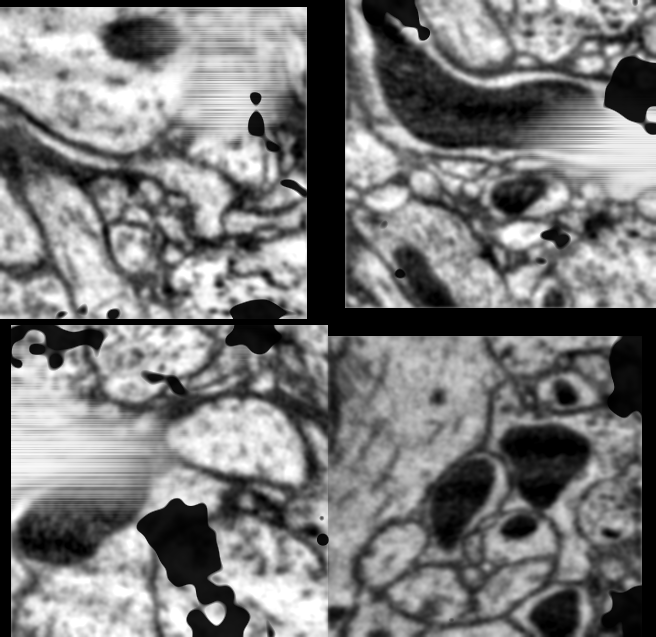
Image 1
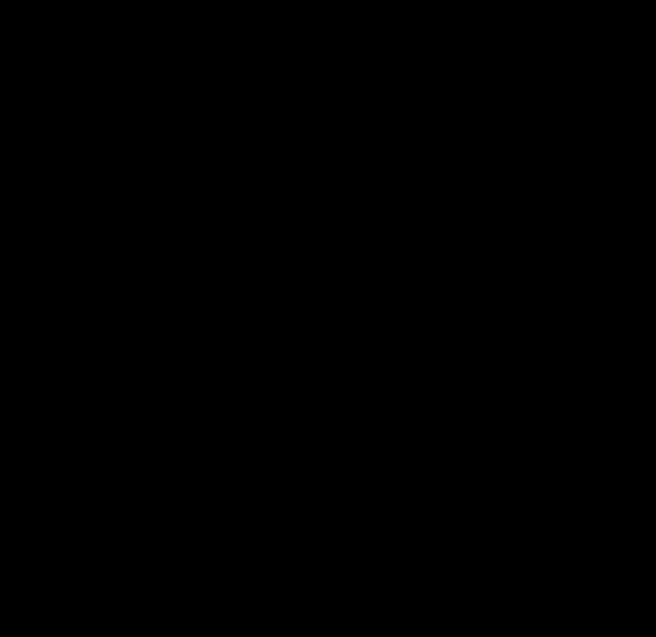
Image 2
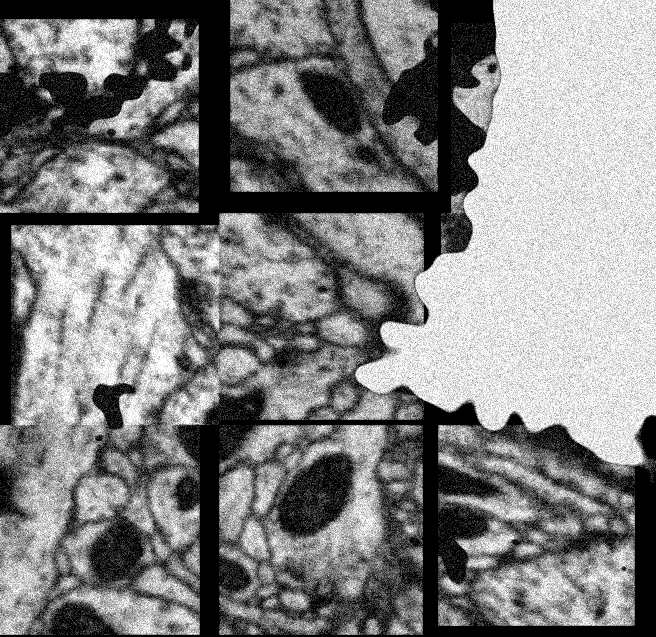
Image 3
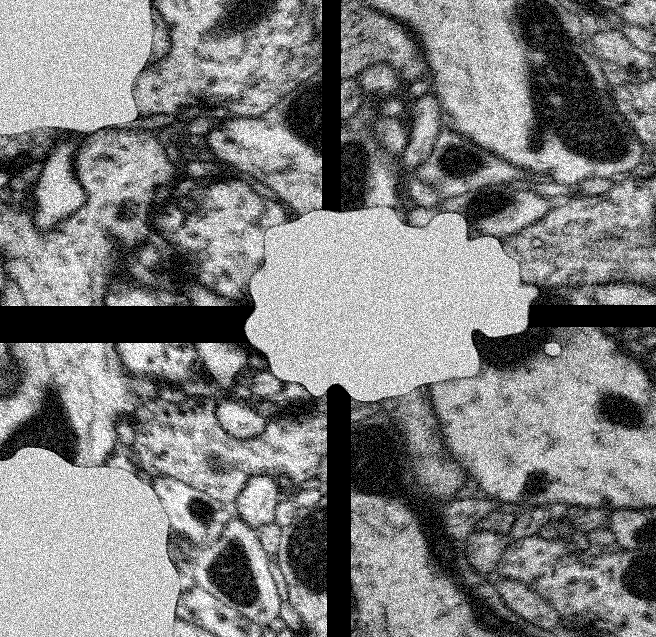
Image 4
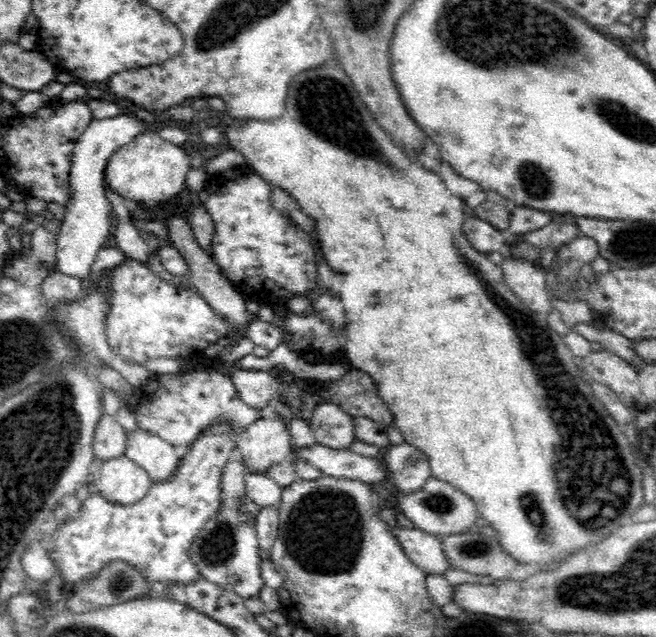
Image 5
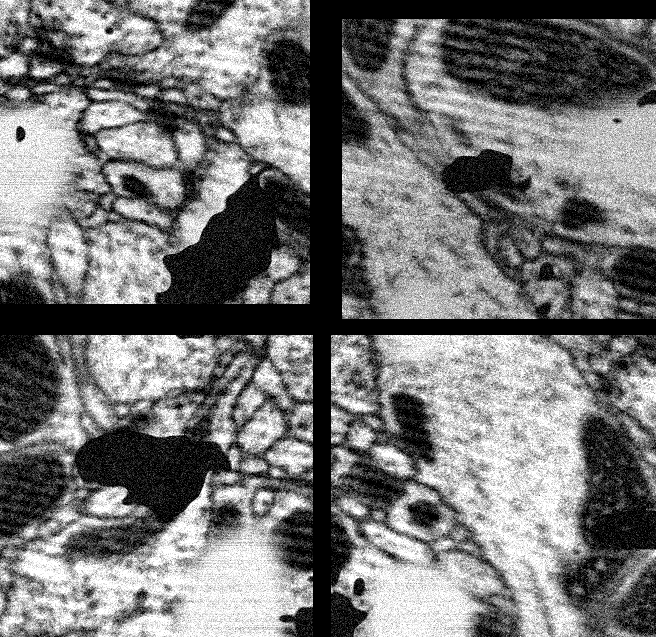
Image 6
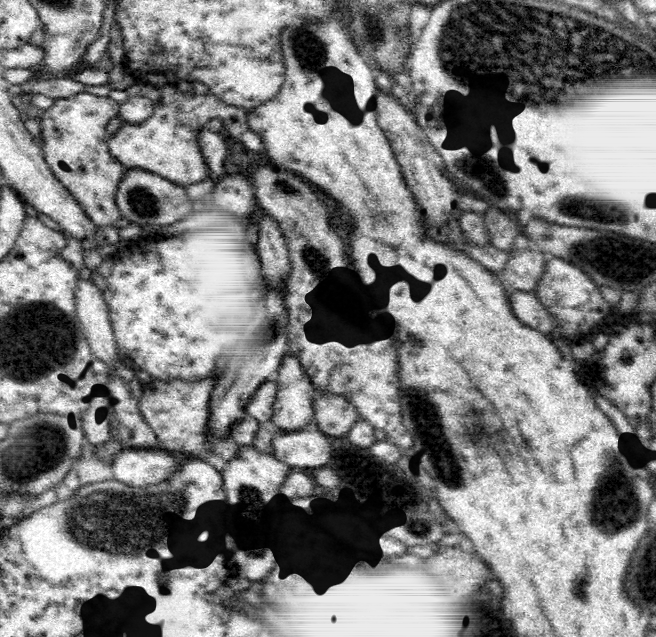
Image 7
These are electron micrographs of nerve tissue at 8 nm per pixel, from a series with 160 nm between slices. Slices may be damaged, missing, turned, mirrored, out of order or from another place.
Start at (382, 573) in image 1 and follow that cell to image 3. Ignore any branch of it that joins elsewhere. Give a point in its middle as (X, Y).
(102, 497)

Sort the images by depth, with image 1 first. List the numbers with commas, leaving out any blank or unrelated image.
1, 3, 4, 5, 6, 7

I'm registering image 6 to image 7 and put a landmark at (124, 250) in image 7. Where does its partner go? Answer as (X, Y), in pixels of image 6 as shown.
(108, 219)

